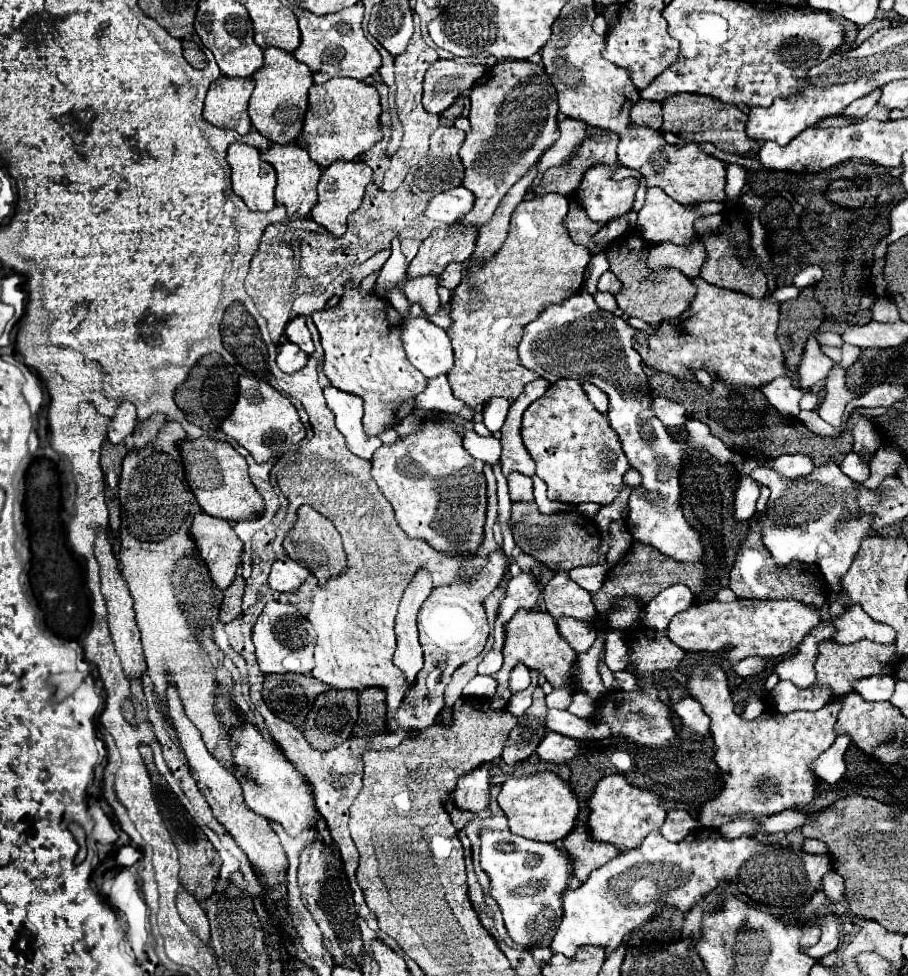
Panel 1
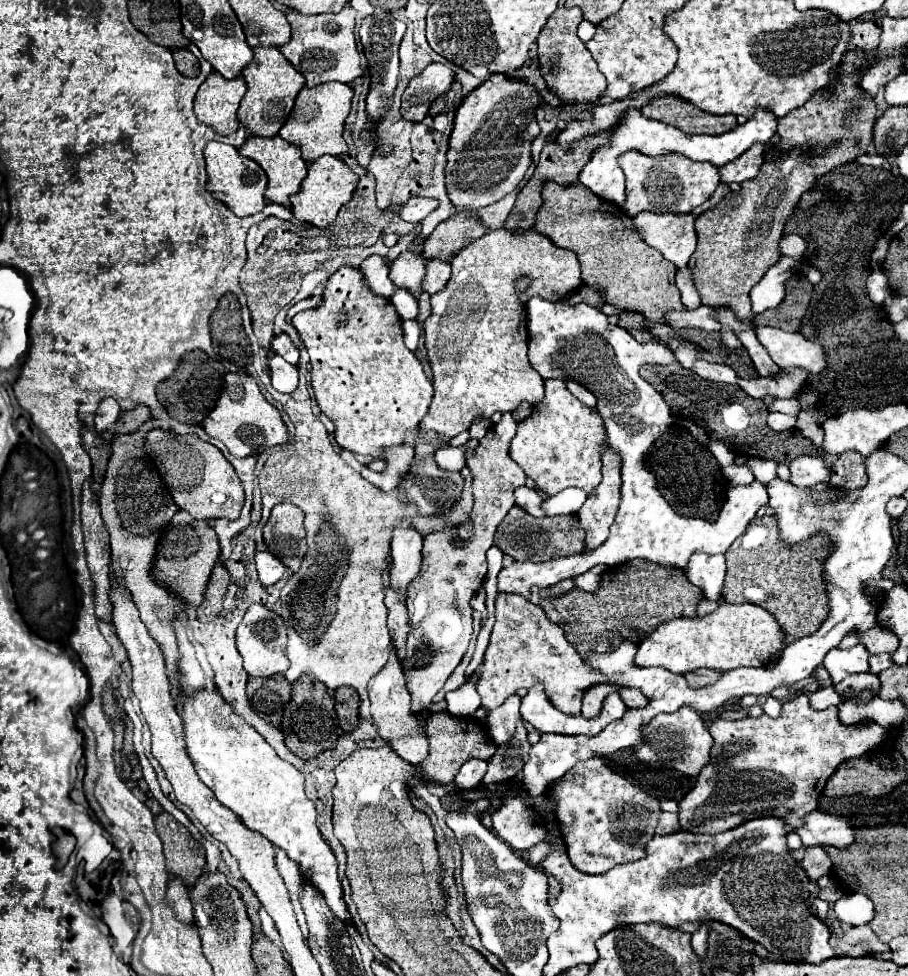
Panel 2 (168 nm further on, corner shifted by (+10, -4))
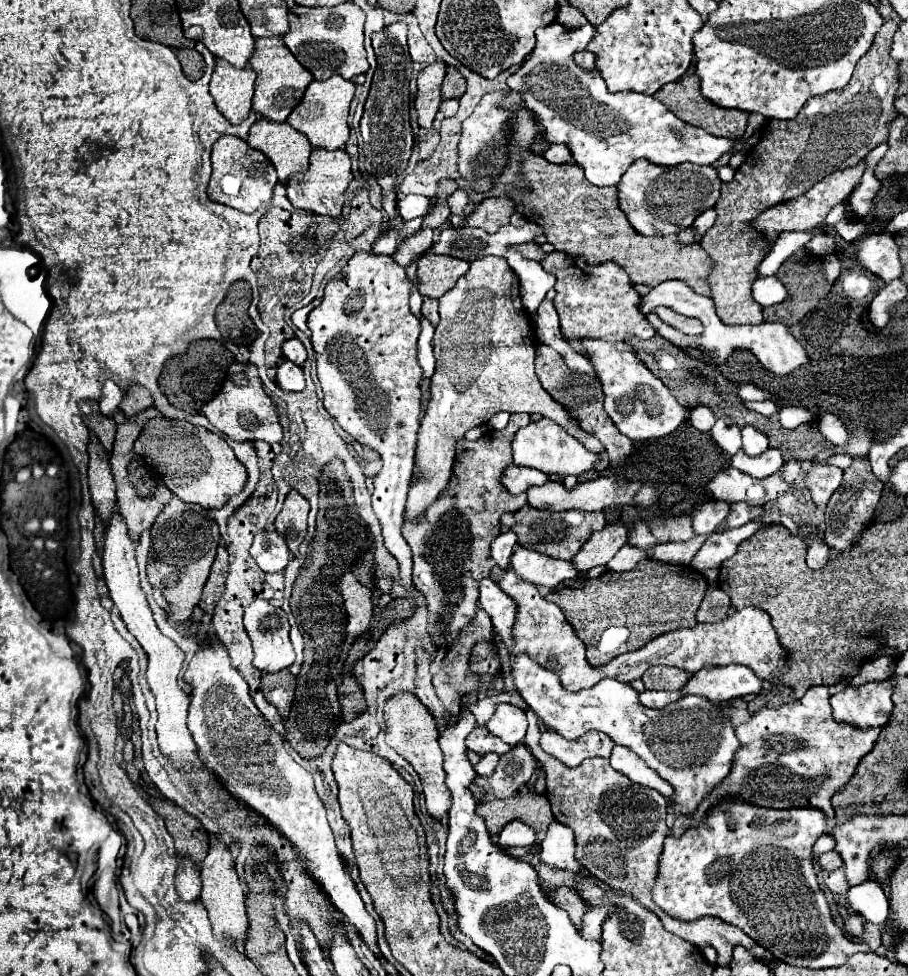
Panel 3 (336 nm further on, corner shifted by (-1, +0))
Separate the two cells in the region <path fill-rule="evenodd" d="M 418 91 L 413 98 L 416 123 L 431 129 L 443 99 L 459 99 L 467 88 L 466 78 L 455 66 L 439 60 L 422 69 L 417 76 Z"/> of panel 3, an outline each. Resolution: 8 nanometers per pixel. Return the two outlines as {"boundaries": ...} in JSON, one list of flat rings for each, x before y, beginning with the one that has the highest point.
{"boundaries":[[[439,60,422,69,417,76,418,91,413,98,414,109,417,117,416,123,424,129,431,129,435,115,443,98,441,97,441,85,447,73,447,64]],[[447,65,447,73,441,85,443,99,459,99,467,88,466,78,455,66]]]}

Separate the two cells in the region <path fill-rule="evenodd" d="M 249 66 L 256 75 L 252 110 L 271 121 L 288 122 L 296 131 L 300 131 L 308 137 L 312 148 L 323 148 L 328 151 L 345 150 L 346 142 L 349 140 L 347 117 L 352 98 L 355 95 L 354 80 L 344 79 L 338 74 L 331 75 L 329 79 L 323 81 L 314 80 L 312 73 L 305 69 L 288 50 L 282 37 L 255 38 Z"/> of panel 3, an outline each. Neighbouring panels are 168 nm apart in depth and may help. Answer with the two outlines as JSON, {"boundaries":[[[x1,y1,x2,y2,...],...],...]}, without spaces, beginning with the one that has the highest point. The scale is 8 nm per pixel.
{"boundaries":[[[282,37,255,38,249,66,256,75,251,109,271,121,286,121,294,107,300,103,308,85,314,80,312,73,288,50]],[[338,74,331,75,329,79,323,81,313,80,300,103,288,115,286,122,296,131,306,135,312,148,323,148,328,151,345,150,346,142,349,140,347,117,354,92,355,81,344,79]]]}

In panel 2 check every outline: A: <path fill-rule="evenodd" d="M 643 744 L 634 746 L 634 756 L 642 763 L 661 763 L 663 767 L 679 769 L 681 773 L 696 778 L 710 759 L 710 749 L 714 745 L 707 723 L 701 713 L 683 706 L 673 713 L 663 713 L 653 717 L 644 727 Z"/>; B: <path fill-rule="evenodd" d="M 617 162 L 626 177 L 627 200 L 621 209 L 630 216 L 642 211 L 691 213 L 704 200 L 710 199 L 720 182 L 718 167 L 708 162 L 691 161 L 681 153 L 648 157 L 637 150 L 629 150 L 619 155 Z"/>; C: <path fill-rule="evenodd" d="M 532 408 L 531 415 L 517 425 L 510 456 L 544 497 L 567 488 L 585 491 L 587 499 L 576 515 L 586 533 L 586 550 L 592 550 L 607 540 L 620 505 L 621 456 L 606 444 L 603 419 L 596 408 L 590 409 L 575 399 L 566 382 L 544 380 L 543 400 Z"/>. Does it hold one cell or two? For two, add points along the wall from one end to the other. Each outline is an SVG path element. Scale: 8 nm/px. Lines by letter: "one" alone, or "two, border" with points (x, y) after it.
A: one
B: one
C: two, border (607, 445), (601, 455), (601, 479), (587, 496)

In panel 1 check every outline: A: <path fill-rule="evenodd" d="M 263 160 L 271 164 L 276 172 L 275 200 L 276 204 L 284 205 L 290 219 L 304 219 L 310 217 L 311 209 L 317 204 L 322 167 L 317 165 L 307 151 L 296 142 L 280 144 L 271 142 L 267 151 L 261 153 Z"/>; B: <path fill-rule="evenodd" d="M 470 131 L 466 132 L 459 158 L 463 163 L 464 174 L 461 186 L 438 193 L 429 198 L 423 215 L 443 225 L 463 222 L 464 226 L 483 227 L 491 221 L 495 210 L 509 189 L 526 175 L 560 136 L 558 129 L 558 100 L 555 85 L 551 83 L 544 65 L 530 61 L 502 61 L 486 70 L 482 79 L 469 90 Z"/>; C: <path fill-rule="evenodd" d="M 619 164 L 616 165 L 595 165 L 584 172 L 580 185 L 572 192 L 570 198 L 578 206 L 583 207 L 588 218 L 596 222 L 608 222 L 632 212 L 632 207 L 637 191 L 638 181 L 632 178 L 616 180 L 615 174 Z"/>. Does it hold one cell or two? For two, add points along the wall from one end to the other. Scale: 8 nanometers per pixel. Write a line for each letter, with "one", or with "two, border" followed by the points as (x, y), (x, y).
A: one
B: two, border (461, 186), (464, 186), (474, 197), (473, 205), (461, 220)
C: one

